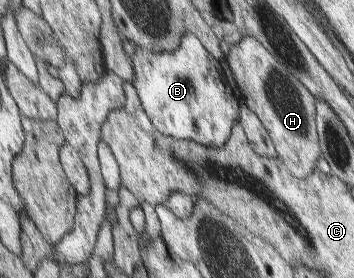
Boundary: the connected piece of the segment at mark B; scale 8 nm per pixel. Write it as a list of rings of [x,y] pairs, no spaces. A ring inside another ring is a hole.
[[[187,33],[181,46],[173,52],[153,53],[137,46],[133,56],[134,79],[131,81],[145,107],[151,125],[155,125],[166,137],[193,141],[206,147],[223,148],[231,138],[237,118],[240,118],[240,100],[233,94],[233,88],[225,80],[223,94],[223,64],[207,50],[205,43],[198,37]]]

